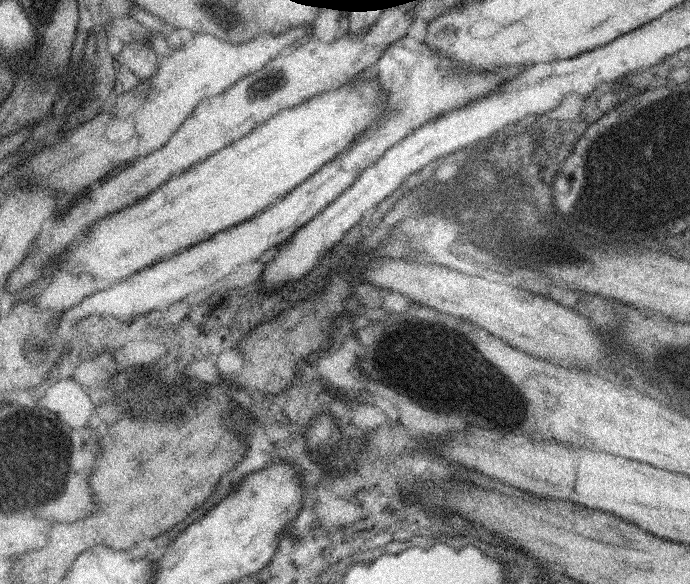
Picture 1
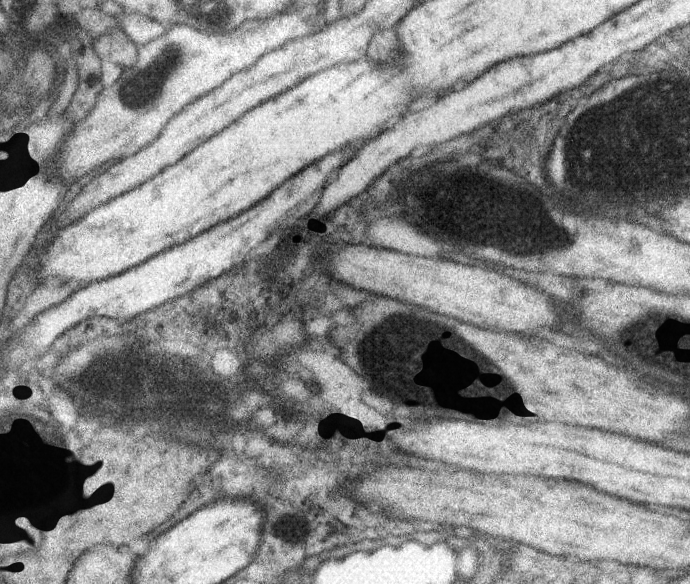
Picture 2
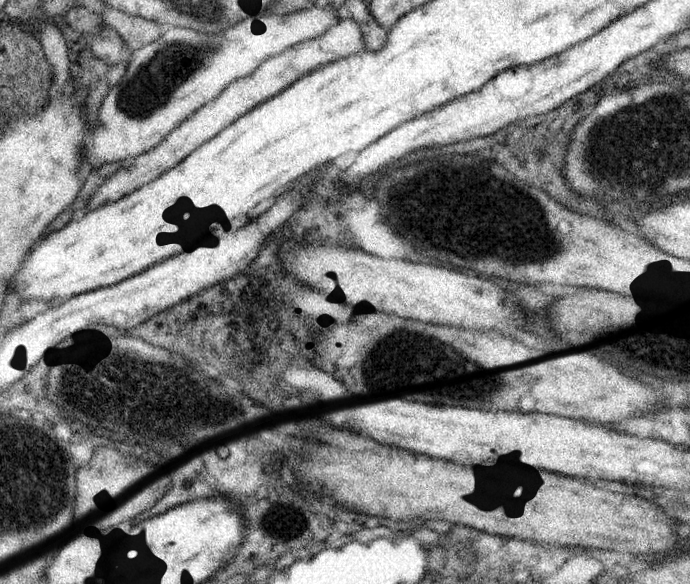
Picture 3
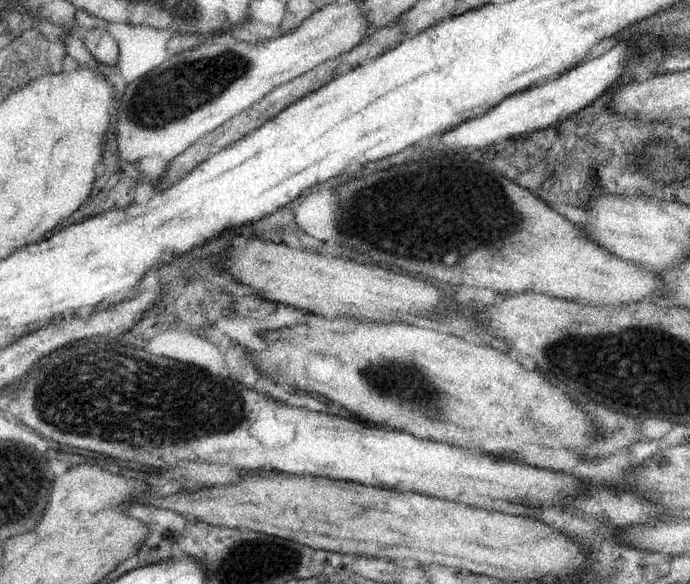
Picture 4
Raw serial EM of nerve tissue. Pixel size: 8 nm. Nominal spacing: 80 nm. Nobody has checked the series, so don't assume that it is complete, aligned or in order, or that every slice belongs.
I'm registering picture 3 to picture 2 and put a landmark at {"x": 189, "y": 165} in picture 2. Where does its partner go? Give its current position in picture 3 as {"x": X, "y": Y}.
{"x": 190, "y": 168}

